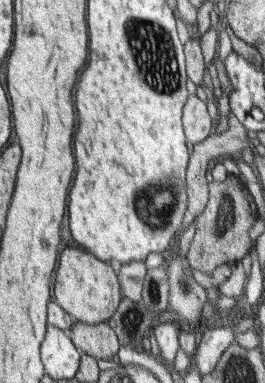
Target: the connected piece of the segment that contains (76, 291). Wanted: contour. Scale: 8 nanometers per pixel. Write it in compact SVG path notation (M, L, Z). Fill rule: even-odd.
M78 247L62 250L55 285L55 301L76 322L84 324L106 323L119 307L122 297L117 271L112 263L98 260L92 253Z

